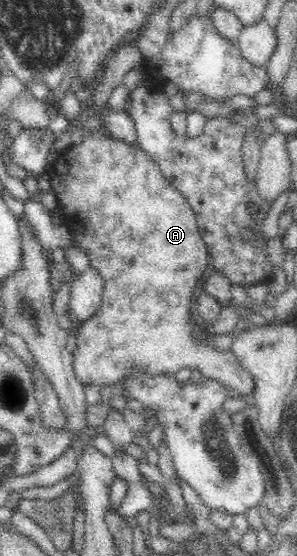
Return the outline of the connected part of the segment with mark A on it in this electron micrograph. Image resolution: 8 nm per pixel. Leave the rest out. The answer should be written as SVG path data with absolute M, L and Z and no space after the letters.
M103 128L94 131L83 129L82 134L83 143L68 147L48 169L63 223L78 239L80 249L89 256L90 265L105 281L99 311L81 323L76 337L72 366L77 382L83 387L119 384L129 375L133 363L149 373L173 373L189 367L231 388L235 396L252 399L256 383L233 352L221 352L204 341L197 344L191 336L189 301L197 283L212 271L193 208L185 196L165 179L160 167L139 147L134 149L129 144L114 141Z

